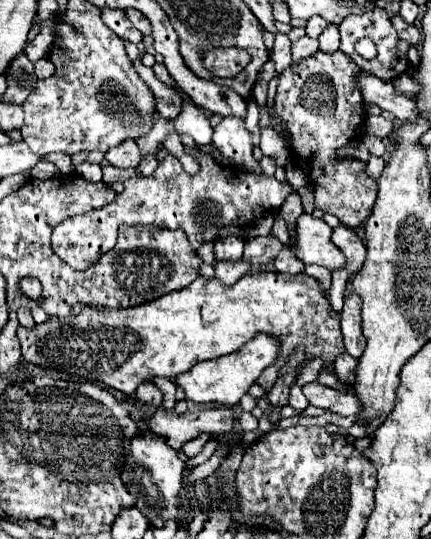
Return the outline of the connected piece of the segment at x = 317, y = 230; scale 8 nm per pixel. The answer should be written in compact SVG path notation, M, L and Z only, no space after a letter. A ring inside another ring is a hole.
M300 215L296 221L296 255L306 265L326 267L330 273L346 265L346 257L330 239L332 227L318 217Z

